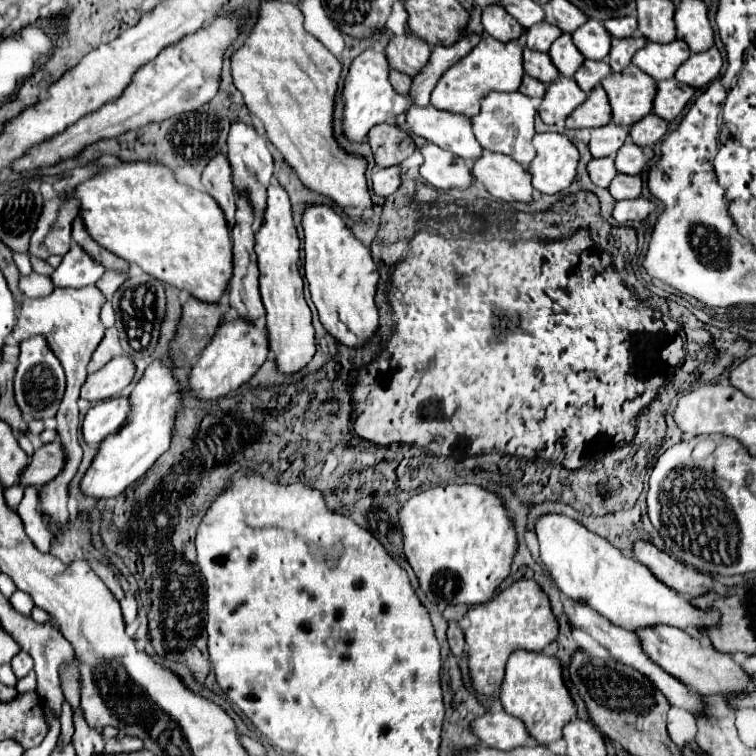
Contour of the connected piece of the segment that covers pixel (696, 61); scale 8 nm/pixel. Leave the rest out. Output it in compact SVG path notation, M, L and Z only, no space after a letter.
M712 47L704 53L690 55L688 61L684 61L680 65L674 79L684 85L690 85L694 89L702 89L704 85L708 85L710 81L714 81L718 77L720 69L722 69L722 55L716 47Z

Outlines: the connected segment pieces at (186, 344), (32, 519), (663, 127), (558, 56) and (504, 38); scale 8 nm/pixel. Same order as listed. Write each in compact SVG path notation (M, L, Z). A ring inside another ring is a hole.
M190 297L184 303L182 319L178 325L176 339L172 341L172 359L176 367L194 365L202 353L202 349L210 343L220 323L220 315L226 313L230 305L226 301L204 303L196 297Z
M24 487L24 497L18 506L18 515L20 515L24 524L25 532L30 539L34 539L34 545L42 551L48 553L50 549L50 533L39 505L39 493L36 487Z
M648 113L630 127L628 135L636 145L646 147L646 145L656 145L662 139L662 135L666 135L666 131L668 131L668 123L662 121L658 115Z
M562 35L552 43L552 51L548 51L554 67L560 71L560 75L568 75L572 77L578 69L578 65L582 65L584 57L582 53L578 53L578 49L574 49L574 43L570 41L570 35Z
M490 5L484 9L482 25L490 37L494 37L502 43L514 41L524 33L524 27L514 17L510 17L500 5Z

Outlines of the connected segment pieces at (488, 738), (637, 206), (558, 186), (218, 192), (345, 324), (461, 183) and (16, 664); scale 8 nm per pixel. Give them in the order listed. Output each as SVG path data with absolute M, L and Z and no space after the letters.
M506 711L500 713L484 713L470 723L470 731L486 745L494 749L514 749L528 743L528 733L524 723L508 715Z
M638 197L638 199L630 199L630 201L618 201L612 209L612 217L620 225L626 221L644 221L654 209L656 209L656 205L652 201Z
M536 133L532 145L536 157L526 169L532 175L532 187L546 195L556 195L570 187L580 159L572 139L560 133Z
M218 155L210 165L206 165L202 173L202 185L208 195L216 199L220 205L228 227L234 227L234 211L236 211L236 193L234 183L230 181L230 165L226 165L226 157Z
M308 205L302 213L302 229L304 229L304 269L306 269L306 279L310 285L310 295L312 301L318 309L320 321L324 329L342 345L348 347L362 347L370 337L374 337L378 329L378 309L374 303L376 295L376 285L380 275L376 273L376 263L372 261L370 249L360 243L354 233L348 229L344 219L330 209L328 205Z
M430 143L420 147L418 151L424 157L420 175L430 185L438 189L464 189L474 181L470 177L470 163L462 157L454 157L452 153L446 153Z
M20 651L14 659L12 659L12 671L14 671L14 675L18 677L18 679L22 679L22 677L26 677L30 671L32 671L32 665L34 665L34 661L24 653L24 651Z

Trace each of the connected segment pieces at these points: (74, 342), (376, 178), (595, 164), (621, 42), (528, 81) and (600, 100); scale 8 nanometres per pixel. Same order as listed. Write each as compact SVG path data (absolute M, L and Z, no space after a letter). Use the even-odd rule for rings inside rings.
M90 285L86 289L54 289L50 295L40 297L40 299L24 299L20 311L18 311L18 321L12 331L12 337L16 343L22 343L34 335L42 335L52 349L52 353L60 359L64 373L66 373L66 395L62 399L62 405L58 409L56 421L58 421L58 435L60 441L68 453L66 469L60 473L58 479L50 481L40 489L40 505L42 511L50 515L54 525L64 525L70 519L70 513L66 509L68 501L68 485L72 477L78 471L78 465L82 461L82 447L78 443L78 395L80 387L86 381L86 365L92 359L92 353L96 351L98 343L104 337L106 327L100 321L100 307L106 301L106 297L98 291L98 287Z
M398 167L390 169L380 169L372 175L372 193L380 197L392 195L400 187L400 173Z
M602 157L602 159L592 159L588 165L588 175L592 179L594 185L598 187L606 187L610 185L610 181L618 175L614 169L614 159L612 157Z
M636 31L632 37L626 39L612 39L612 49L608 55L608 63L612 71L620 71L626 65L632 63L632 57L638 49L642 49L642 45L646 45L646 39Z
M524 77L522 85L520 85L520 91L522 91L524 95L528 95L528 97L532 97L532 99L540 101L540 99L544 97L544 93L546 93L546 85L544 85L544 83L540 83L538 79Z
M598 85L596 89L590 91L586 101L570 113L566 119L568 129L582 129L582 127L604 127L610 123L610 105L606 101L606 91Z

